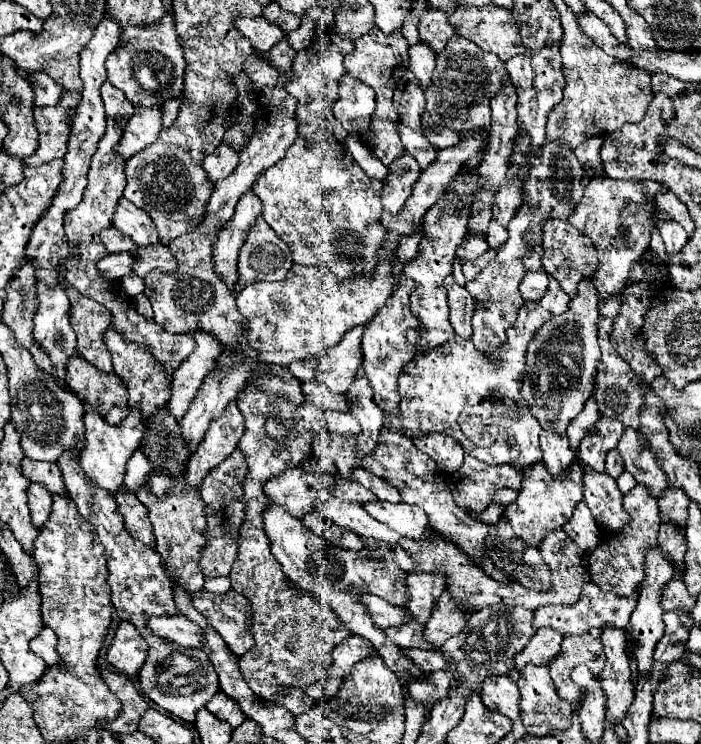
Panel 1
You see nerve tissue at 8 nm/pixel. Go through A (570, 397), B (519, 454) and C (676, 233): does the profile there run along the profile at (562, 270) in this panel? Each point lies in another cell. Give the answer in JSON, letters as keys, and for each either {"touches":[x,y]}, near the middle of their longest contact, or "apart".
{"A":{"touches":[578,283]},"B":{"touches":[560,286]},"C":"apart"}

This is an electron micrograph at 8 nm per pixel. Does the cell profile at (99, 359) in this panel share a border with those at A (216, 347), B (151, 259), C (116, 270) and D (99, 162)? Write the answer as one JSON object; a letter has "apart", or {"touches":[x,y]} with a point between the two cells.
{"A":"apart","B":"apart","C":"apart","D":{"touches":[94,300]}}

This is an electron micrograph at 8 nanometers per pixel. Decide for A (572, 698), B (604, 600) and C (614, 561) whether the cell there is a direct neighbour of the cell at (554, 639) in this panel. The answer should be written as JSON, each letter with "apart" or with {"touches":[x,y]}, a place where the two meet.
{"A":{"touches":[558,651]},"B":{"touches":[551,628]},"C":"apart"}

